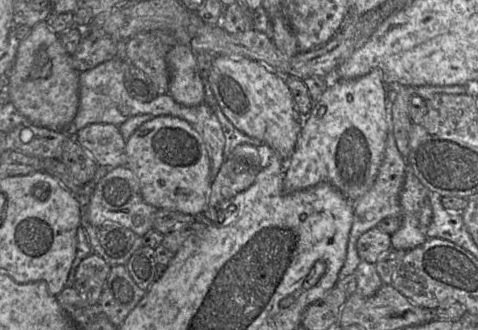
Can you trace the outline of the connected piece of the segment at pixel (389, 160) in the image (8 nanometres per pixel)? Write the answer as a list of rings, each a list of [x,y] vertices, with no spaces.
[[[390,131],[386,140],[384,158],[376,179],[368,192],[354,204],[353,221],[348,238],[346,259],[339,272],[339,279],[355,273],[357,266],[361,262],[356,249],[358,238],[366,231],[375,228],[383,219],[388,217],[400,217],[400,192],[405,181],[406,163],[407,160],[400,154],[395,137]]]

